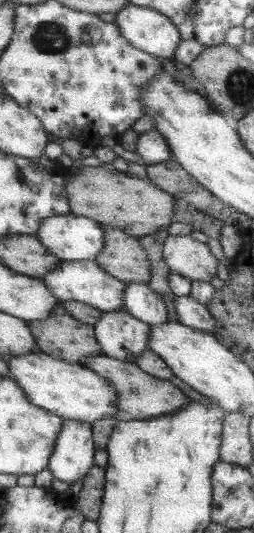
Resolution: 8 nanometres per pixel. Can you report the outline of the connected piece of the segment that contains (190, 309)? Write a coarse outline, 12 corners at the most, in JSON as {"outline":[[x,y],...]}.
{"outline":[[191,295],[173,304],[181,323],[214,334],[216,320]]}

